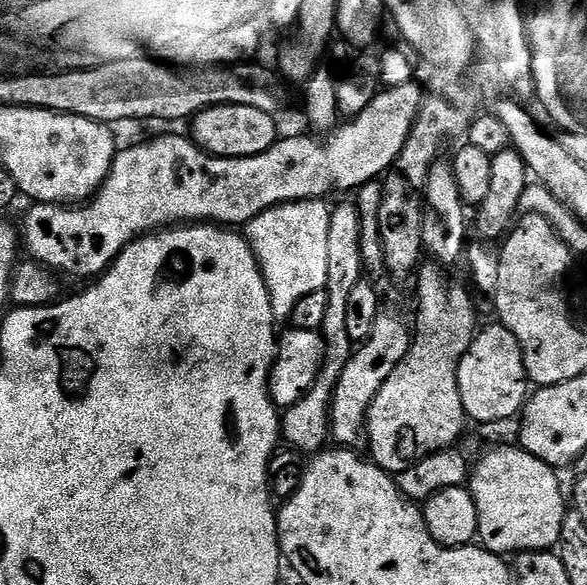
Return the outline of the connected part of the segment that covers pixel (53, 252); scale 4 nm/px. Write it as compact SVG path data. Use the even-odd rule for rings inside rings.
M395 107L374 113L367 117L370 118L361 129L345 136L335 147L285 151L274 163L273 160L266 162L261 172L249 176L214 175L202 164L201 168L195 160L189 159L185 151L122 150L116 156L104 186L87 206L82 209L65 209L54 219L37 219L26 225L25 239L23 235L24 254L26 251L34 259L32 262L46 272L54 271L57 275L93 281L104 275L121 255L126 254L128 247L125 246L132 239L141 239L152 231L177 231L180 227L193 227L196 223L214 223L217 227L225 227L221 229L241 229L237 227L255 222L260 215L276 207L285 207L288 203L305 203L308 199L321 199L332 187L337 191L356 193L363 187L376 184L382 176L392 171L416 121L416 110L409 107Z

